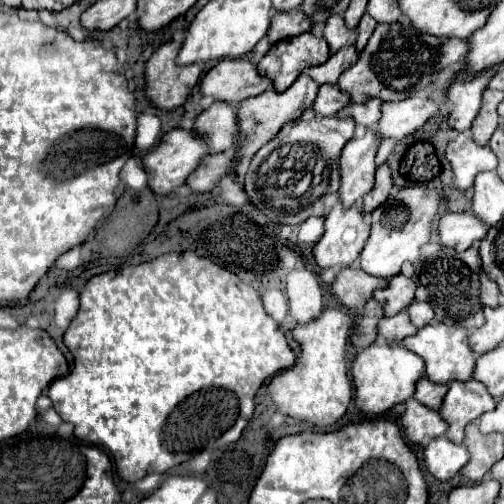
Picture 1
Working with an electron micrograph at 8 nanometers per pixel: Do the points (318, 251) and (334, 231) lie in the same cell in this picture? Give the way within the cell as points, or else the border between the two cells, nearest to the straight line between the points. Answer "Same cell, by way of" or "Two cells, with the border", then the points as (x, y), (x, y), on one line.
Same cell, by way of (326, 241)

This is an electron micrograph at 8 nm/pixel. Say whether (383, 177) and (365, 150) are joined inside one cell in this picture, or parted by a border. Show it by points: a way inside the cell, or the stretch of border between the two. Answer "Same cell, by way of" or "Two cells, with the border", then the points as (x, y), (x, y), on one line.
Two cells, with the border (359, 206), (363, 198), (373, 189), (374, 177), (378, 167)

